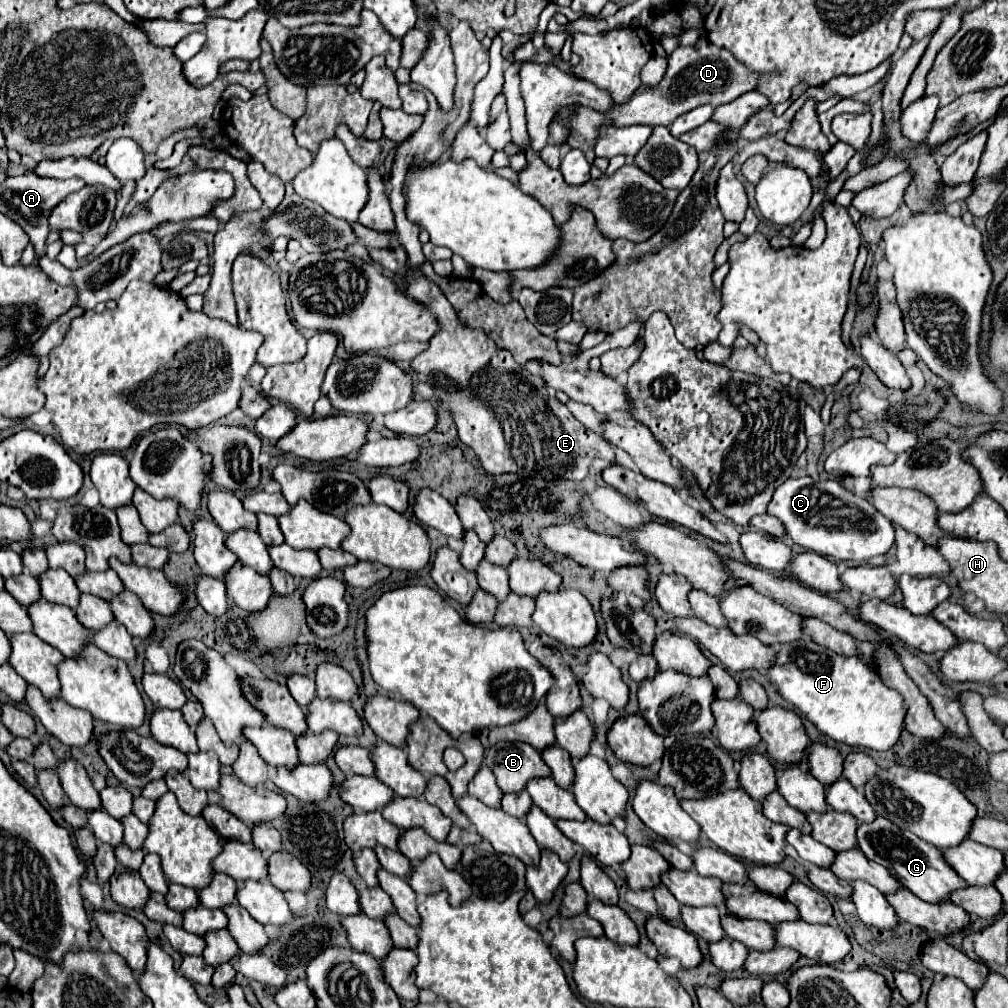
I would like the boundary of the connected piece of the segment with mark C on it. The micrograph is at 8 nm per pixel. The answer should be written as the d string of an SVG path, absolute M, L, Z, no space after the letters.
M809 476L789 478L775 490L767 512L785 524L787 536L795 544L823 556L833 556L835 560L865 562L873 556L885 556L895 544L891 520L887 520L871 502L845 490L835 480L815 482Z

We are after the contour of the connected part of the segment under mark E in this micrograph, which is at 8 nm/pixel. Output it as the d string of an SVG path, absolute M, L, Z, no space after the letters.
M415 274L407 278L405 292L413 300L435 308L439 320L439 332L411 366L419 378L435 382L435 396L451 410L461 442L477 452L485 472L583 480L595 458L615 462L611 444L575 420L545 382L519 366L511 352L497 348L483 330L467 328L435 282Z

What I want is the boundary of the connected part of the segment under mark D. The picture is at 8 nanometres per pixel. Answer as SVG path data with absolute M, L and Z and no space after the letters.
M677 48L671 54L671 62L663 80L655 86L641 86L627 102L615 104L617 108L629 108L629 114L635 114L635 124L649 126L669 126L677 116L693 110L701 104L721 106L741 94L755 88L755 76L749 68L743 68L735 56L721 56L717 48Z

